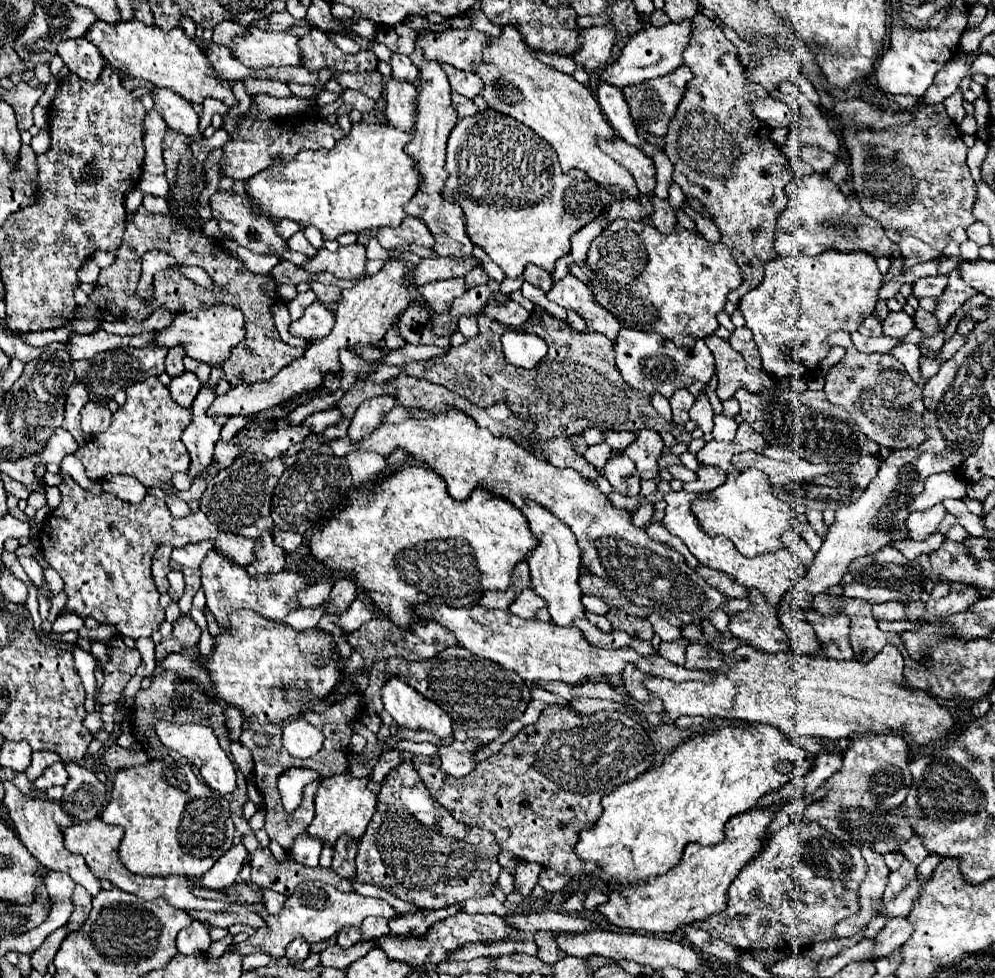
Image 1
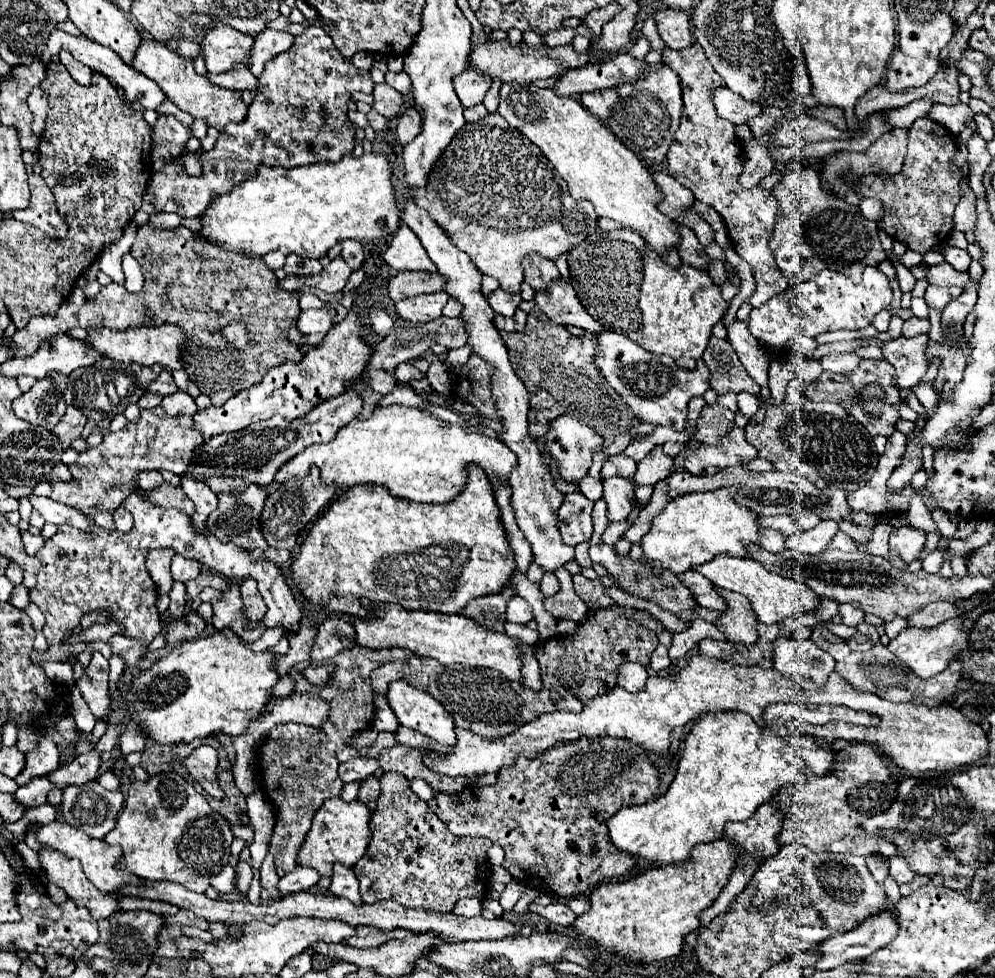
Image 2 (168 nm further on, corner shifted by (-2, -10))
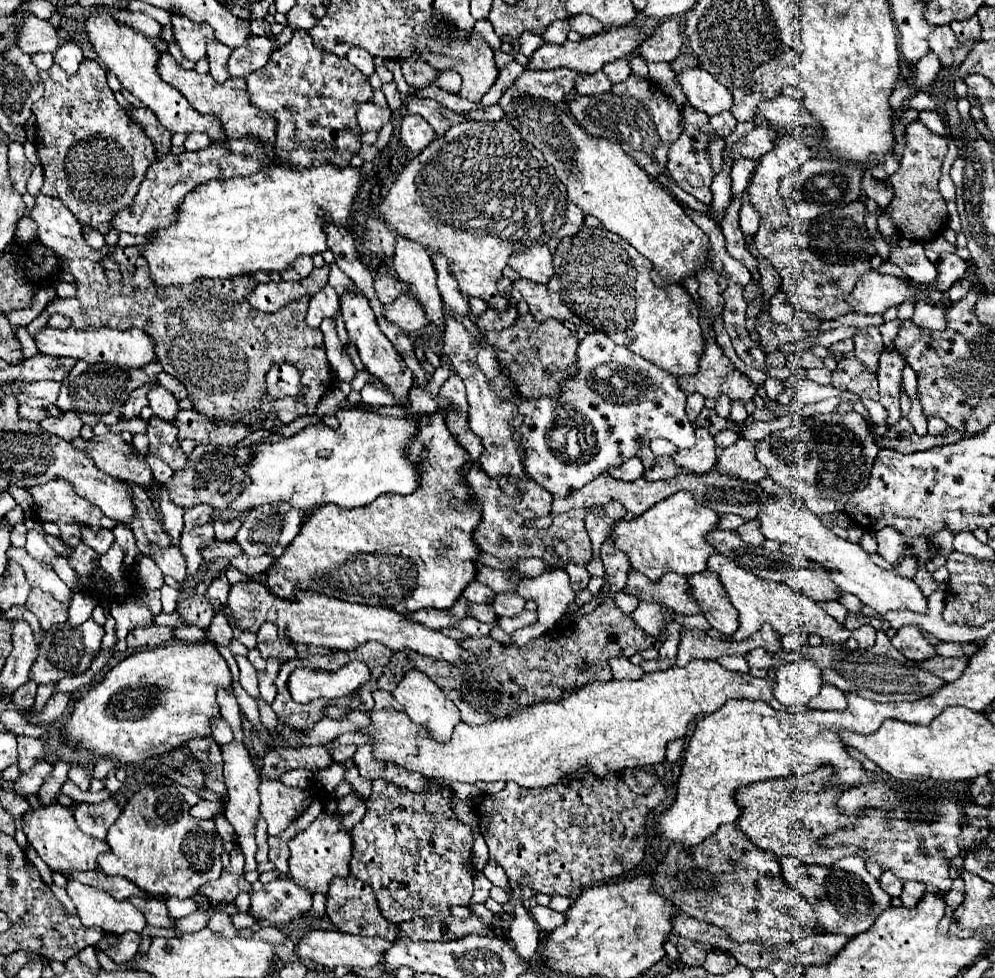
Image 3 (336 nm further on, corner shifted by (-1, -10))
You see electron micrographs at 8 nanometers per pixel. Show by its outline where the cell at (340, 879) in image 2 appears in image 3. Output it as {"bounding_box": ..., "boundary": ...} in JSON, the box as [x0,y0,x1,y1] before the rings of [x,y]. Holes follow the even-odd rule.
{"bounding_box":[327,874,397,942],"boundary":[[[349,874],[347,878],[333,878],[331,888],[327,892],[327,916],[341,932],[347,932],[347,934],[379,936],[391,942],[397,938],[397,926],[393,926],[381,916],[375,894],[369,888],[369,884],[353,878],[353,874]]]}

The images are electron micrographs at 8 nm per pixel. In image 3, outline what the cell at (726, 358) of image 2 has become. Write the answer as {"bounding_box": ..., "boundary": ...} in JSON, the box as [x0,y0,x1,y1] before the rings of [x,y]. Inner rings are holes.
{"bounding_box":[679,338,757,402],"boundary":[[[709,338],[705,344],[699,372],[693,376],[681,376],[679,386],[685,394],[699,392],[713,400],[727,394],[731,400],[747,402],[757,394],[757,386],[731,364],[715,338]]]}

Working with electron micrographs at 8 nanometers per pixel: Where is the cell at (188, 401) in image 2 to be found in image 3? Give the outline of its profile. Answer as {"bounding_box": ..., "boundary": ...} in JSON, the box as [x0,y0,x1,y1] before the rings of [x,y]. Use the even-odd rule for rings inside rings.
{"bounding_box":[149,386,179,422],"boundary":[[[157,386],[149,392],[149,406],[153,410],[155,416],[173,422],[173,418],[179,414],[179,400],[173,396],[173,392],[169,392],[163,386]]]}

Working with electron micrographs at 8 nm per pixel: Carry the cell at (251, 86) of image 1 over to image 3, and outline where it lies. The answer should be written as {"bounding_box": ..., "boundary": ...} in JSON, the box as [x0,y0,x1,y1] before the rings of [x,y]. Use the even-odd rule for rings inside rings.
{"bounding_box":[207,42,231,82],"boundary":[[[209,42],[207,46],[207,60],[209,60],[209,72],[215,82],[225,82],[229,78],[229,72],[225,70],[225,64],[229,60],[231,48],[221,42]]]}

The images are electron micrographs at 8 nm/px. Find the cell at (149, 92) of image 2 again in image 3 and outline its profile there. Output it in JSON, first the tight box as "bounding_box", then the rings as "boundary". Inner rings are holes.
{"bounding_box":[19,16,73,54],"boundary":[[[29,16],[21,26],[19,48],[27,54],[55,52],[57,46],[61,46],[61,42],[73,42],[71,32],[65,28],[55,28],[47,20]]]}

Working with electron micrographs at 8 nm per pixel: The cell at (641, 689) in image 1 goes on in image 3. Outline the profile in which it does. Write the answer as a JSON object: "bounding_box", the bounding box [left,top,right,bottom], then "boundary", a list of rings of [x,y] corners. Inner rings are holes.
{"bounding_box":[609,658,643,680],"boundary":[[[611,658],[609,666],[613,670],[613,678],[615,680],[639,680],[643,676],[643,668],[633,664],[627,658]]]}

